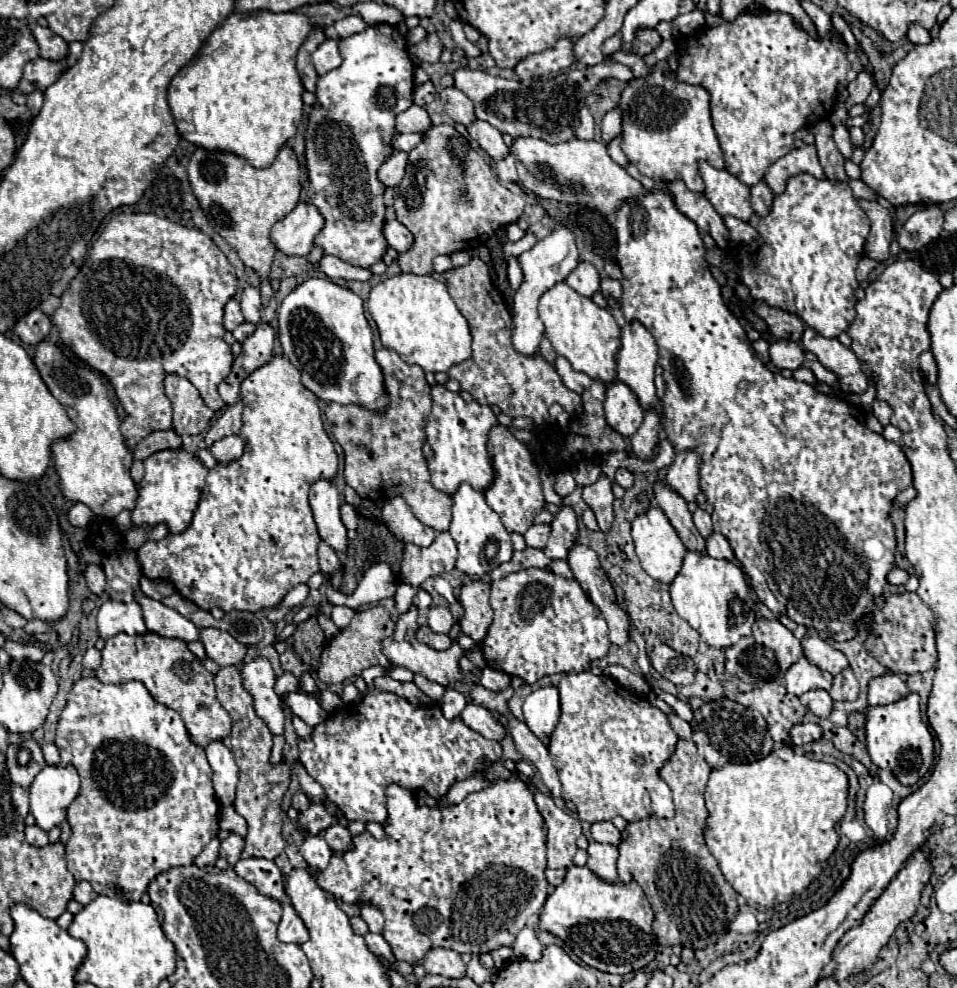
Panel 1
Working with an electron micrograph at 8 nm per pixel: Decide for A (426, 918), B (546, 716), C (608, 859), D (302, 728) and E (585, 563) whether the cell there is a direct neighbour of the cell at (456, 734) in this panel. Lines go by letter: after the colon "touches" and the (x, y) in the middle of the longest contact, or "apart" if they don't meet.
A: touches (385, 796)
B: apart
C: apart
D: touches (310, 737)
E: apart

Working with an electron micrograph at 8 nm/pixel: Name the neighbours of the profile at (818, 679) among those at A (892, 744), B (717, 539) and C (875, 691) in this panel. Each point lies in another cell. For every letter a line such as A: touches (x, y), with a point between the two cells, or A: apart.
A: apart
B: apart
C: apart

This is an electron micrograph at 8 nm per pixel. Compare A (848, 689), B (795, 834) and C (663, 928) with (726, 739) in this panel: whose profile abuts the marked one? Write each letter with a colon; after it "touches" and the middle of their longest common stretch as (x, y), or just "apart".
A: apart
B: touches (743, 762)
C: touches (700, 754)

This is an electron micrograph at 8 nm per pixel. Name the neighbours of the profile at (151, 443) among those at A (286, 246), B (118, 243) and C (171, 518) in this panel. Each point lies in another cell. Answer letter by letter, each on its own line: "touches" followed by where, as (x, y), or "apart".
A: apart
B: touches (149, 434)
C: touches (161, 450)

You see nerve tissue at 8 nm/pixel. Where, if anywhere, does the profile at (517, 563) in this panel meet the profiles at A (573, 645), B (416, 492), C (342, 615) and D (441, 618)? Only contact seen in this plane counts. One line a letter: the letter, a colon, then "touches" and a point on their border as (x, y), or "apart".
A: touches (526, 568)
B: apart
C: apart
D: apart

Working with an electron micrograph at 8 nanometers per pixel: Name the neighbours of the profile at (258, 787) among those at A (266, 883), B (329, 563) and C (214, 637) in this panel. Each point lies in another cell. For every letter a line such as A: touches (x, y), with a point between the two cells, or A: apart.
A: touches (259, 856)
B: apart
C: touches (230, 665)

